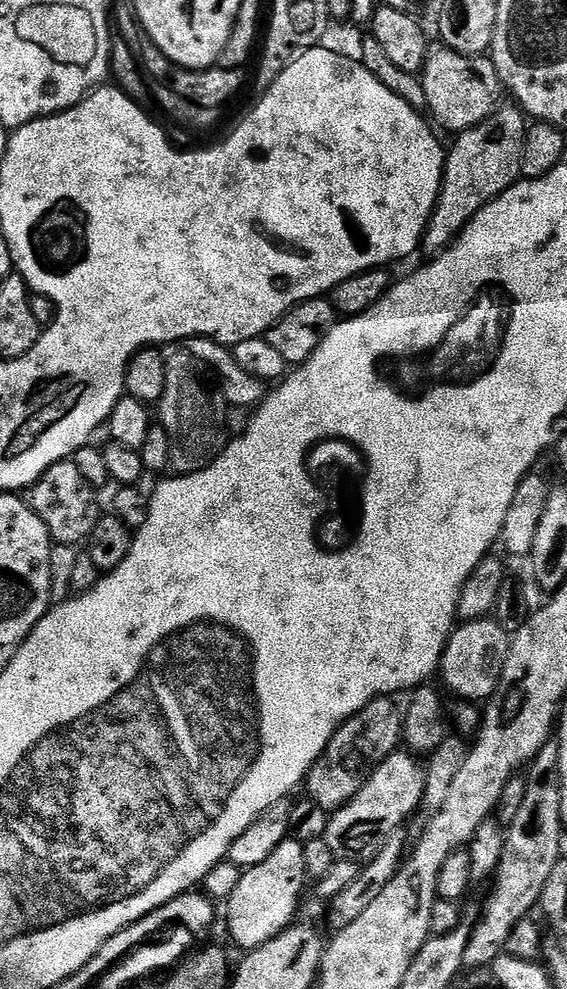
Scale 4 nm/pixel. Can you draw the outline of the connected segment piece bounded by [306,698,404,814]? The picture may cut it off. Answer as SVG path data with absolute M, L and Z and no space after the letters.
M395 699L372 700L358 714L351 716L330 738L326 750L314 762L306 781L307 799L322 810L334 813L346 806L362 790L368 776L389 754L401 747L404 739L402 712L396 709Z

